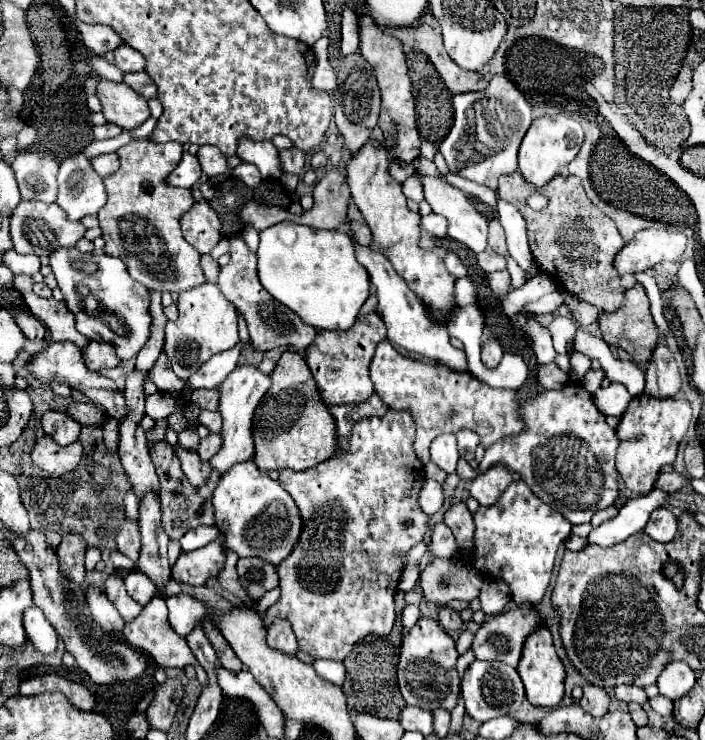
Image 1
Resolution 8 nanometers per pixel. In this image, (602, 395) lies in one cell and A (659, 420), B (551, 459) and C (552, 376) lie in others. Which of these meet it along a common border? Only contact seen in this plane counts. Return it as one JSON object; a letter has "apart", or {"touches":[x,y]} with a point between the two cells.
{"A":{"touches":[626,406]},"B":{"touches":[597,407]},"C":"apart"}

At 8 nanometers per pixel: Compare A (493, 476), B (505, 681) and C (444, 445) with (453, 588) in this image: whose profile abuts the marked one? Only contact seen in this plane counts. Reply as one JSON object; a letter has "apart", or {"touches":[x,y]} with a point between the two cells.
{"A":"apart","B":"apart","C":"apart"}

